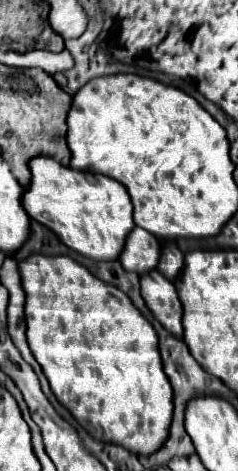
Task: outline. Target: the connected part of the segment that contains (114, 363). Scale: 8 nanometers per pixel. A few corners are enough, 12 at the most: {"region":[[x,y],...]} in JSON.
{"region":[[69,256],[19,262],[27,342],[93,438],[169,432],[157,332]]}

